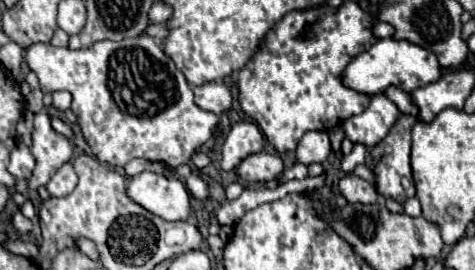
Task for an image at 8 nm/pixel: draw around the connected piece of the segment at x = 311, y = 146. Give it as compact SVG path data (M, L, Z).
M312 131L306 133L296 149L296 157L300 163L310 165L310 163L324 163L330 155L330 141L326 131Z

